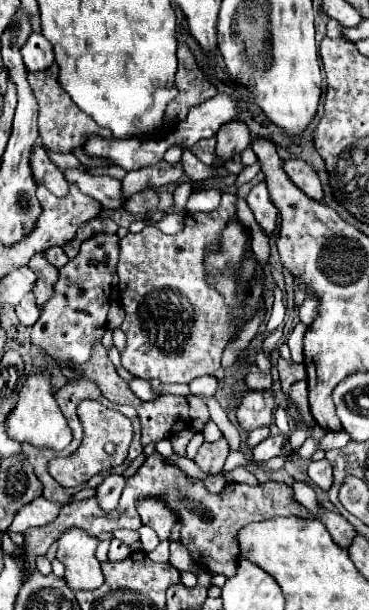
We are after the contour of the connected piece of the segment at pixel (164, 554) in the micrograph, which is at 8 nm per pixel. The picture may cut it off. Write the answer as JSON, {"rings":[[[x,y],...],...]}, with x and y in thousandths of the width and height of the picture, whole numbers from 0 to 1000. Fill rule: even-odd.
{"rings":[[[436,887],[436,890],[404,907],[404,913],[409,913],[415,920],[453,923],[453,920],[458,920],[458,887]]]}

